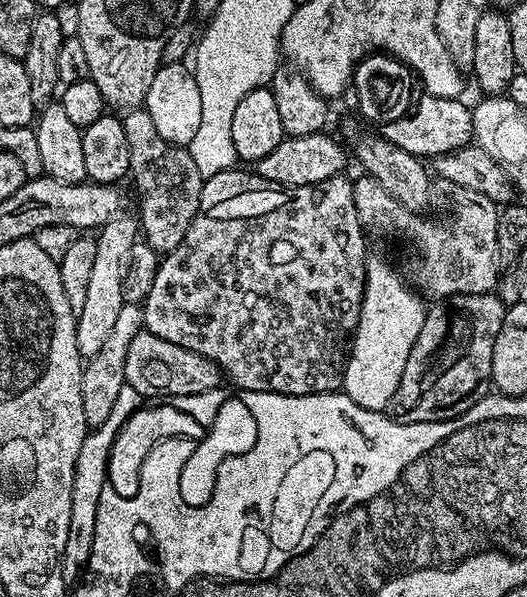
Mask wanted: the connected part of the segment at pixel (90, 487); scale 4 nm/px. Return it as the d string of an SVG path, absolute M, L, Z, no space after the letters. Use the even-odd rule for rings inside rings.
M125 382L122 390L118 390L118 398L114 401L114 410L110 410L110 418L106 418L100 429L89 431L88 437L82 442L82 450L78 450L78 462L74 466L70 530L64 555L76 552L76 556L80 556L80 552L84 552L84 544L88 544L88 532L94 532L94 522L98 518L98 498L102 494L104 485L108 483L108 456L112 453L114 438L130 417L136 415L136 409L141 407L141 404L142 397L138 394L138 390L134 390L131 383ZM69 544L76 544L76 548L71 548Z

